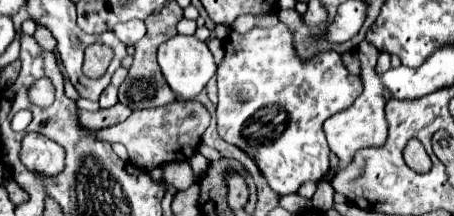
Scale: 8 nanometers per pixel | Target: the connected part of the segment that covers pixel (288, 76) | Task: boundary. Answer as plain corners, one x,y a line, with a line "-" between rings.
282,23
270,29
250,29
244,35
230,31
228,39
224,39
224,59
218,65
216,79
220,97
216,107
220,137
254,157
262,175
278,195
298,193
302,183
316,181
328,173
330,149
322,125
332,113
348,109
362,93
362,79
348,73
340,53
330,49
310,59
300,59
292,53
292,33

